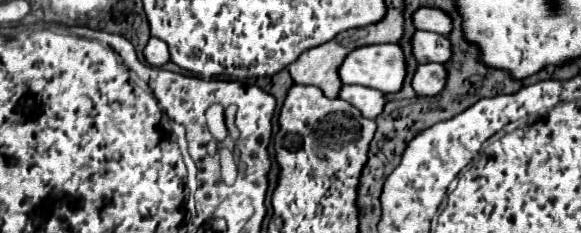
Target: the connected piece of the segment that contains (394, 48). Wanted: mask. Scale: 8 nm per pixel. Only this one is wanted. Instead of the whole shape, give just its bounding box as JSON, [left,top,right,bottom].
[340,45,406,93]

